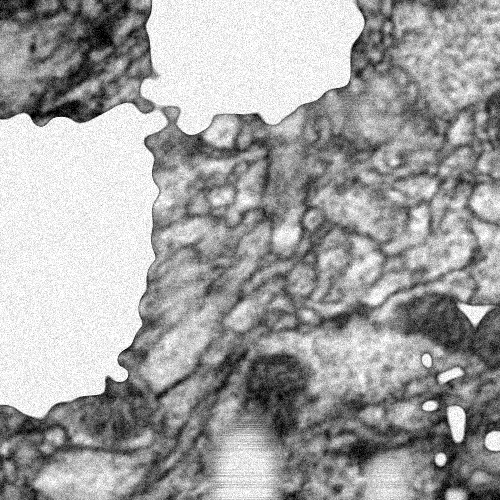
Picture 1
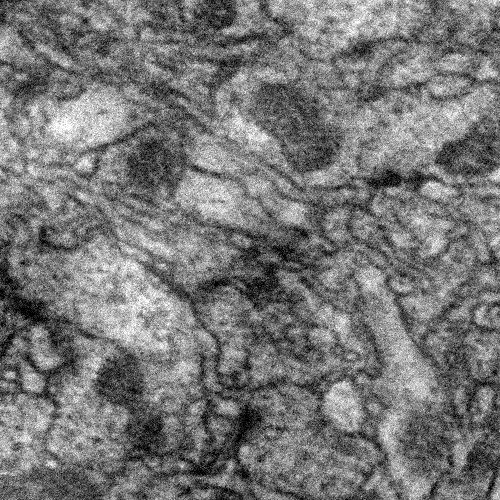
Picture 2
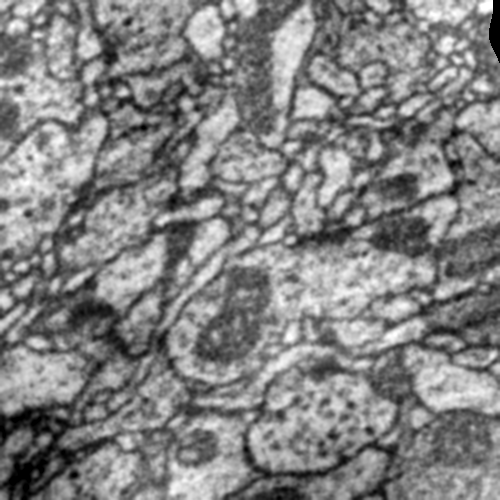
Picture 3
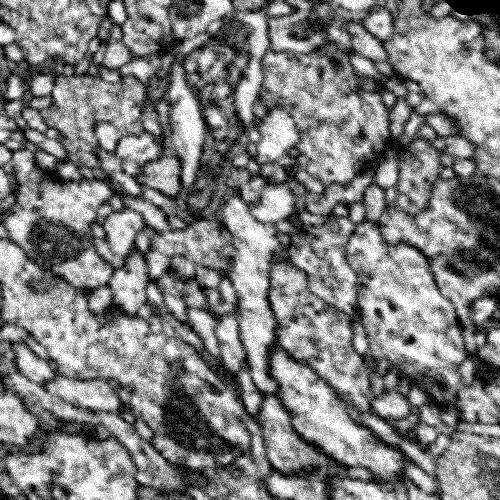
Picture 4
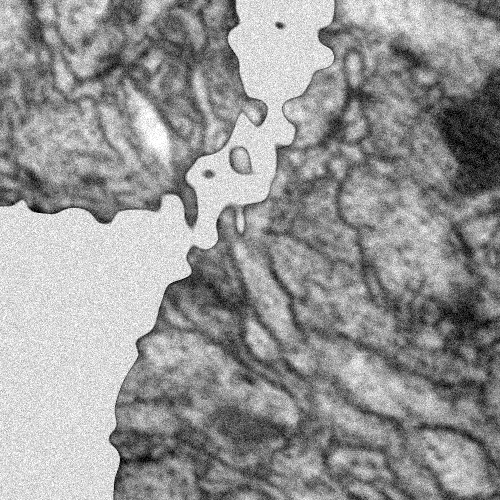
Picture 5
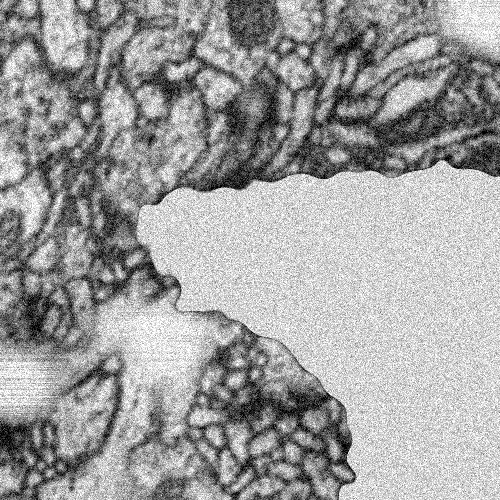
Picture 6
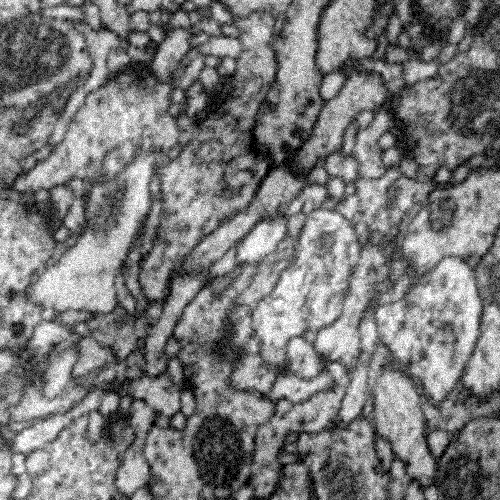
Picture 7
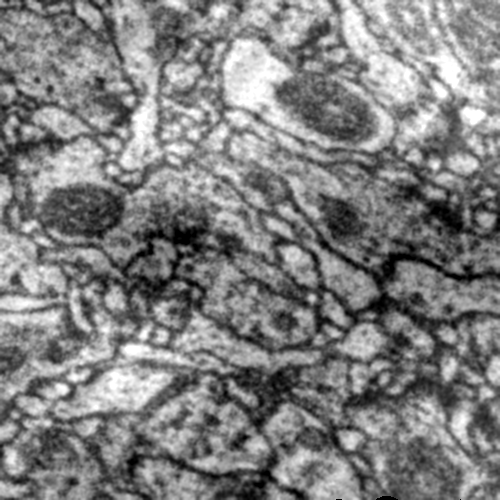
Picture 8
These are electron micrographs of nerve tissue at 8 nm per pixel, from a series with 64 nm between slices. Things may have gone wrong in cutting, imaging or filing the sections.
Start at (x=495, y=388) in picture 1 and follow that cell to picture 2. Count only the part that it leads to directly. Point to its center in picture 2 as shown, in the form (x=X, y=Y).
(x=480, y=66)

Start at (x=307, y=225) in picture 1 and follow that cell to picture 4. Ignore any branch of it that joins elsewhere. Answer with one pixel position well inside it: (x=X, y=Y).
(x=164, y=203)

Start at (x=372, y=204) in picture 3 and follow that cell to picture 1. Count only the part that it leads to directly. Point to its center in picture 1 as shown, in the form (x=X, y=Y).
(x=453, y=249)

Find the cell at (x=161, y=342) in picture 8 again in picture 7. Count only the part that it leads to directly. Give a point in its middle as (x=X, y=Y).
(x=313, y=414)

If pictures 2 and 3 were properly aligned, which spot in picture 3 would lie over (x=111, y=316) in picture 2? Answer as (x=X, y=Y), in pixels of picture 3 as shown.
(x=13, y=185)

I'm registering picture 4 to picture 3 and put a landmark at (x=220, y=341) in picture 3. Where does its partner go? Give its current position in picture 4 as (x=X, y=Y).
(x=189, y=429)

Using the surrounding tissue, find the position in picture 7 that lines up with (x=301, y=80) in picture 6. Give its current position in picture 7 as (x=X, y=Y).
(x=160, y=392)

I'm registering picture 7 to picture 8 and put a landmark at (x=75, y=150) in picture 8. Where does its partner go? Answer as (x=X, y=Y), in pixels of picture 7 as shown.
(x=158, y=456)

